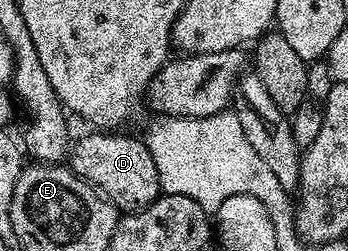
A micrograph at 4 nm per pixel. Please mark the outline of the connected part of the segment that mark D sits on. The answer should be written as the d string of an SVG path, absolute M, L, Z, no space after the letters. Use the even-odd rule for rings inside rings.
M90 132L82 139L71 145L68 155L68 165L76 176L84 179L89 186L93 186L103 198L107 198L111 204L122 212L143 210L148 204L152 204L160 196L158 173L156 164L152 161L152 152L148 152L145 141L141 137L129 138L126 132Z

